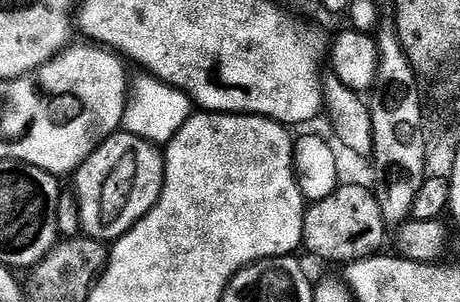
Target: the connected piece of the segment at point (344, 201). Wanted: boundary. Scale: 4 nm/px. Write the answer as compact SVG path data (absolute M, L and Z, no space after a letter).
M342 184L336 193L327 199L312 202L306 208L303 223L303 245L321 261L343 261L350 263L380 254L385 241L387 224L373 189L361 185Z

